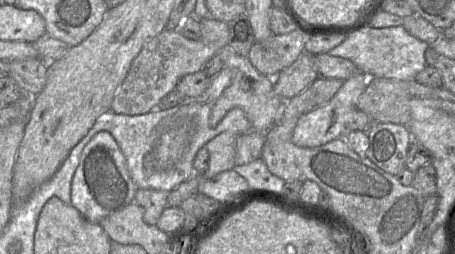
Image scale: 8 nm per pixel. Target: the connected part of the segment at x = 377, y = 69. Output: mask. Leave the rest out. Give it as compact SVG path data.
M368 25L347 35L341 44L331 49L327 54L350 60L368 78L378 77L395 80L411 80L426 66L425 53L428 48L428 43L412 36L403 25L385 28L374 28Z

